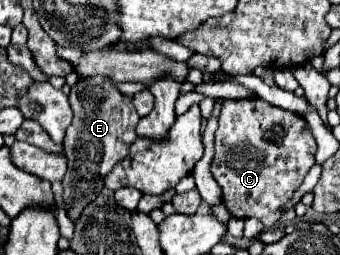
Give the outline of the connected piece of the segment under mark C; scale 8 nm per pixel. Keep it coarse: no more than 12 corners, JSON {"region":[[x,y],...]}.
{"region":[[223,100],[211,172],[265,228],[315,164],[303,116]]}

